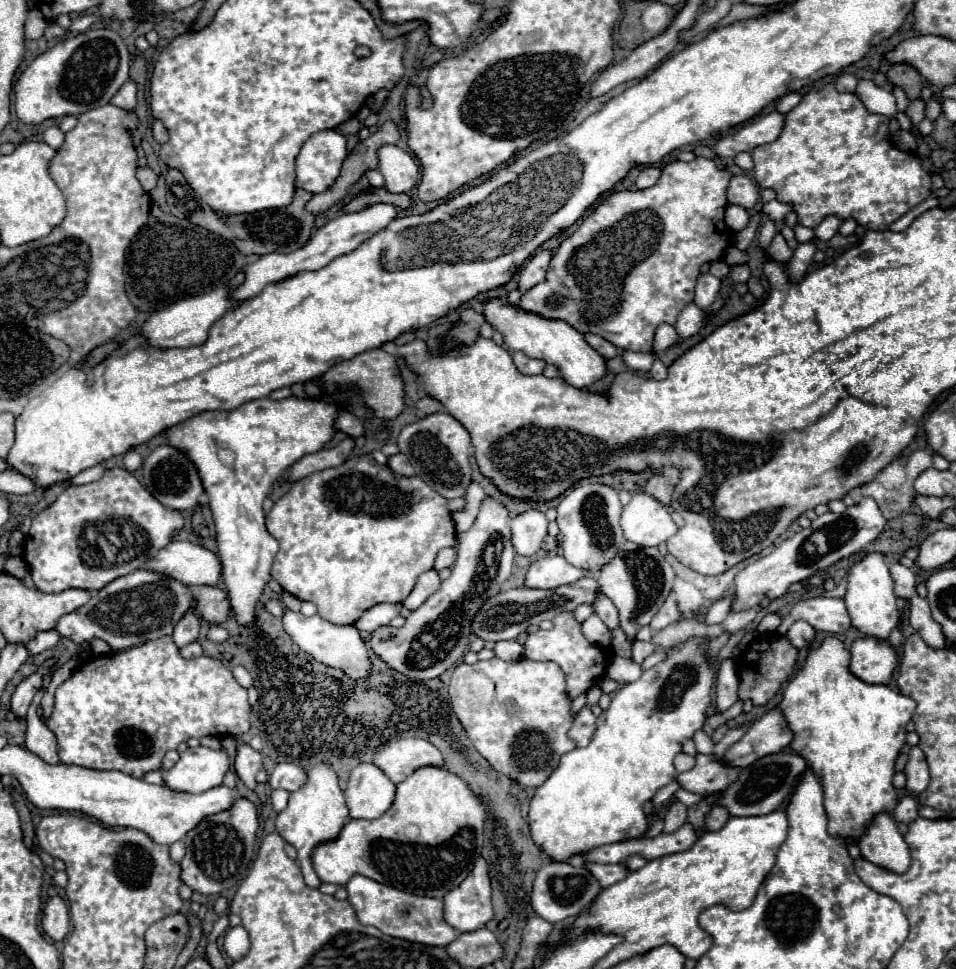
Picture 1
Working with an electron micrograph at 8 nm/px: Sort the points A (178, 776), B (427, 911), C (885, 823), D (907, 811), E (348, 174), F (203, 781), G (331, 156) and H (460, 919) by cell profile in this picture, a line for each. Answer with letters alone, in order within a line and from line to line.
A F
B
C
D
E
G
H

